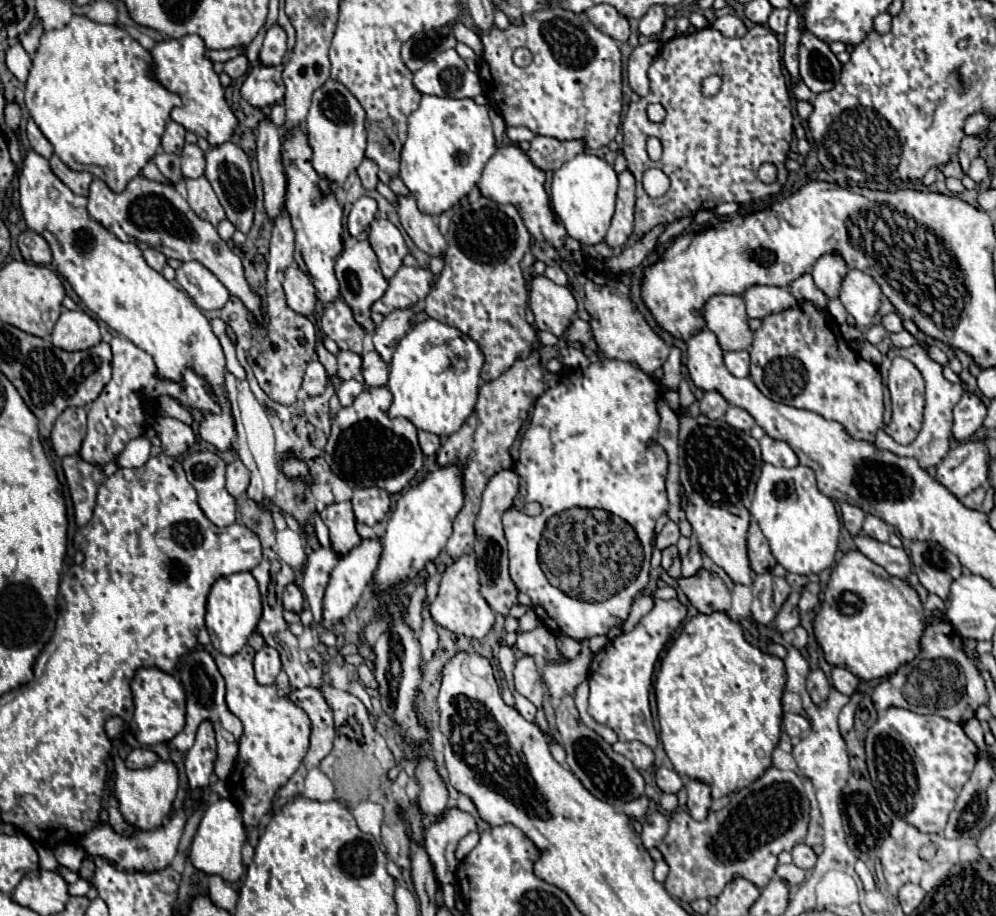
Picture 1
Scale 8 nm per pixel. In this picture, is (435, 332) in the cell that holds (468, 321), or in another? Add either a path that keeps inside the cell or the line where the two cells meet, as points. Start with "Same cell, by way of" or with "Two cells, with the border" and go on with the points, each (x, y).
Two cells, with the border (430, 318), (459, 329), (463, 335), (467, 335), (469, 339), (473, 339), (477, 343), (484, 357), (483, 368), (480, 372), (482, 382)

